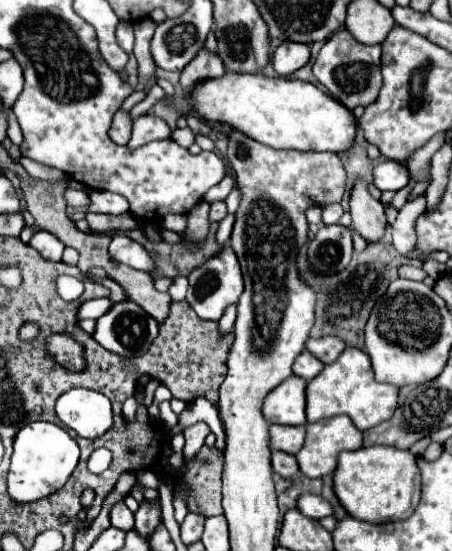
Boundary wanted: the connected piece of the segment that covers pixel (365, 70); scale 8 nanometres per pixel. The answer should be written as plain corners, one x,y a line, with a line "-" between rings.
338,31
320,49
314,61
314,75
330,91
330,95
348,109
354,109
356,105
370,105
382,87
380,45
362,45
348,31

